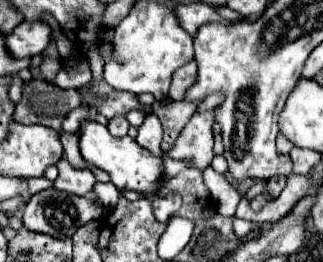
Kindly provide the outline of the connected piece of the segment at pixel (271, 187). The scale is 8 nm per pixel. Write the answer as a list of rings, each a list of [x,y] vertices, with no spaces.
[[[274,177],[274,179],[270,179],[270,181],[266,183],[266,193],[268,193],[268,195],[274,195],[274,199],[276,199],[276,197],[282,193],[284,185],[286,185],[286,177]]]

